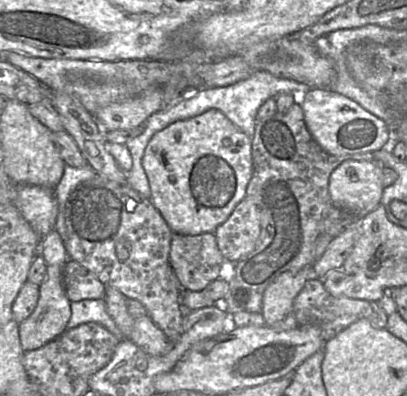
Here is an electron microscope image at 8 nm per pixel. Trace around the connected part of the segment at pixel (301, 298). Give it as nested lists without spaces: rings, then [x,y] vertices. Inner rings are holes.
[[[317,277],[307,280],[304,287],[295,297],[293,313],[298,325],[312,325],[317,327],[325,342],[331,340],[341,331],[360,319],[367,319],[377,328],[385,328],[388,319],[388,315],[378,301],[335,297],[326,290],[323,279]]]

